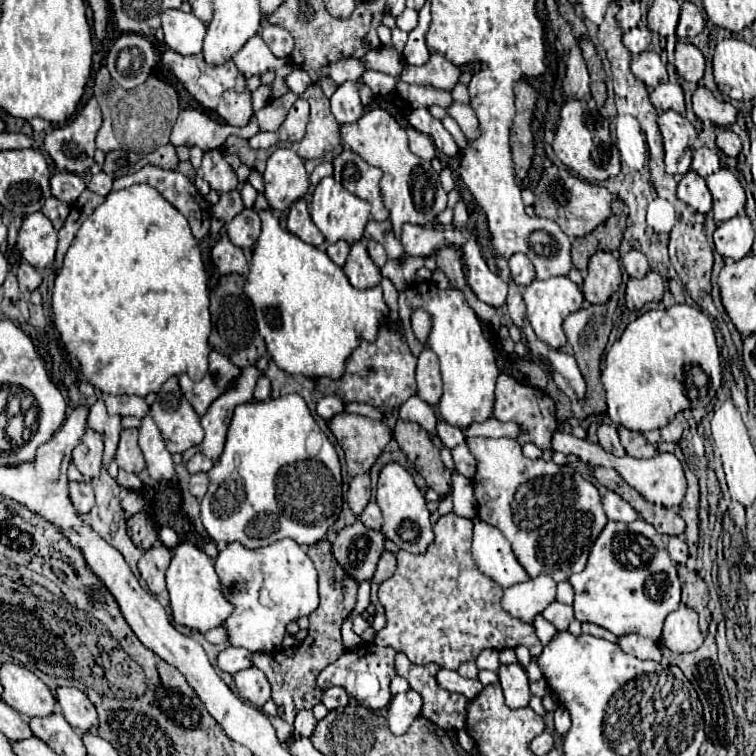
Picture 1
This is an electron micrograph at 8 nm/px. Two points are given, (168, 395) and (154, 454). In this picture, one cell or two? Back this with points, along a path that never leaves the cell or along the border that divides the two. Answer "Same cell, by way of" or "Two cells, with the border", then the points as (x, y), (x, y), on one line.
Two cells, with the border (149, 413), (153, 417), (153, 420), (155, 420), (155, 422), (157, 423), (157, 426), (161, 431), (161, 436), (165, 441), (165, 446), (172, 455)

